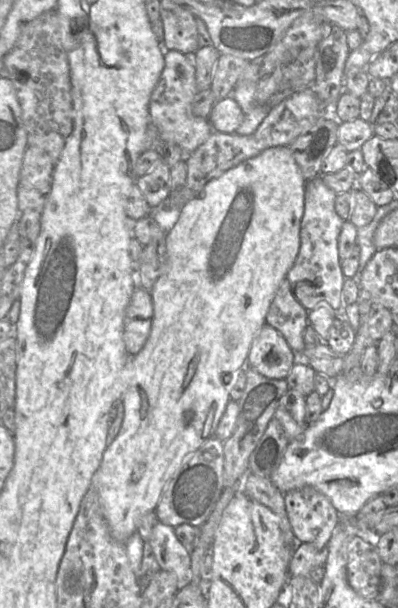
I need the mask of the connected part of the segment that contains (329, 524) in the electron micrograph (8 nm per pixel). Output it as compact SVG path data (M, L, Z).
M305 486L284 493L284 502L296 542L310 543L318 548L327 546L342 517L329 498Z

